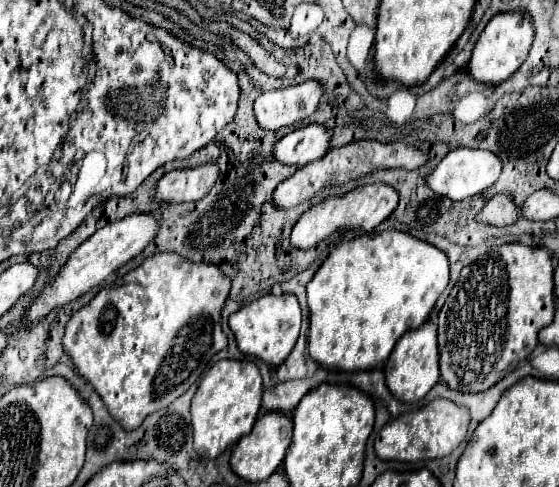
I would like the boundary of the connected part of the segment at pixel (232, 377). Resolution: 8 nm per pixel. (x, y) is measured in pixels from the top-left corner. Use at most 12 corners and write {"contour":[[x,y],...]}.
{"contour":[[219,360],[191,402],[195,450],[217,458],[261,408],[253,362]]}

